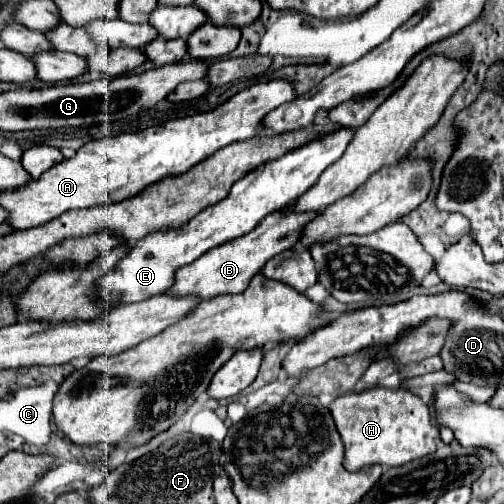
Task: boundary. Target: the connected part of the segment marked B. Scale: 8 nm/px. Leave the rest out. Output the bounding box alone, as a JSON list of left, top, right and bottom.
[171,211,319,299]

